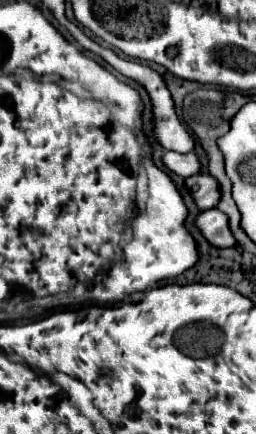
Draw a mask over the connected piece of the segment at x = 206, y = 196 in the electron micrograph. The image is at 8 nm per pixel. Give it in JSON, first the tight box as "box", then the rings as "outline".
{"box":[186,173,220,211],"outline":[[[208,173],[188,177],[186,187],[192,191],[192,197],[202,211],[216,207],[216,203],[220,201],[220,183],[216,183],[216,179],[212,179],[212,175]]]}

